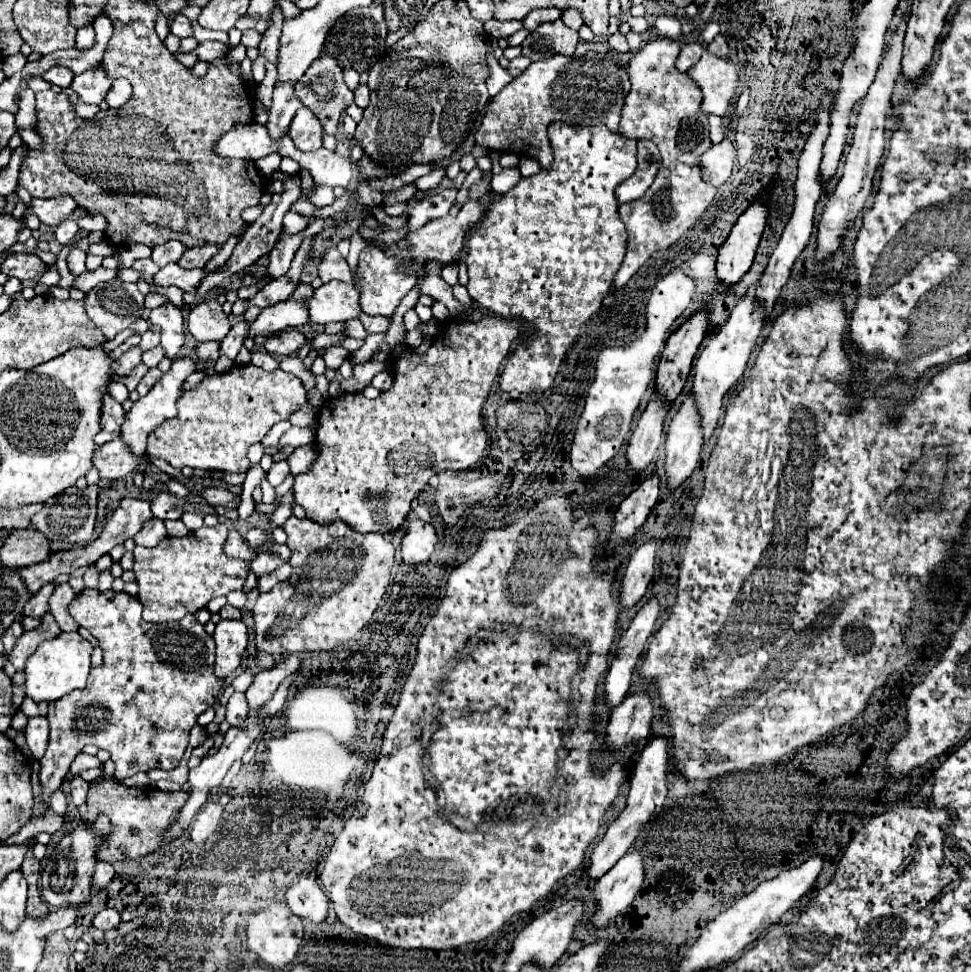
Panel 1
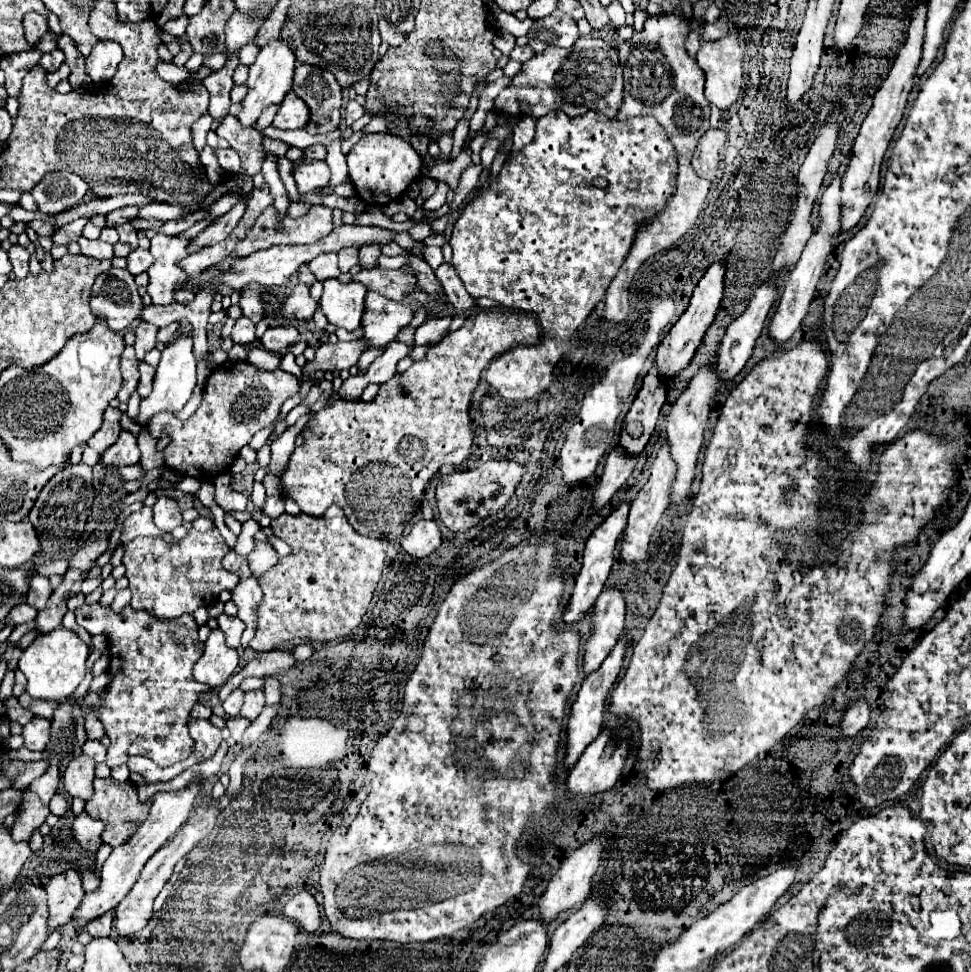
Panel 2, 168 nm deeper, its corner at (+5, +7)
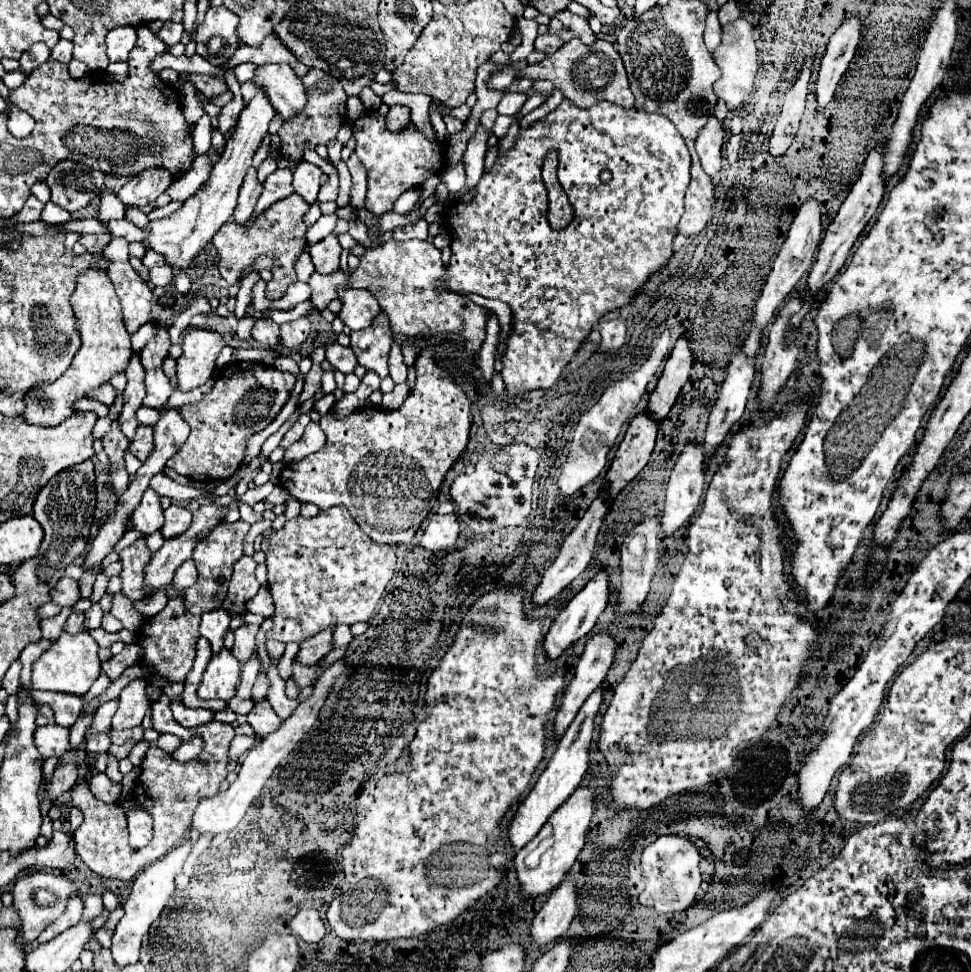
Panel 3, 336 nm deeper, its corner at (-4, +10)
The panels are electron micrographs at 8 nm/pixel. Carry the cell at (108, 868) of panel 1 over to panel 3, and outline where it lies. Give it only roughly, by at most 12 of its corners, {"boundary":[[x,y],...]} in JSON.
{"boundary":[[89,894],[82,920],[94,920],[103,909],[102,897]]}

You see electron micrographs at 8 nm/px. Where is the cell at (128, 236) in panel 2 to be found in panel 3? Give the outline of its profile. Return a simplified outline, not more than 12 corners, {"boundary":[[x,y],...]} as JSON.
{"boundary":[[256,91],[208,181],[166,219],[140,229],[102,221],[146,241],[174,269],[232,217],[238,189],[274,117]]}

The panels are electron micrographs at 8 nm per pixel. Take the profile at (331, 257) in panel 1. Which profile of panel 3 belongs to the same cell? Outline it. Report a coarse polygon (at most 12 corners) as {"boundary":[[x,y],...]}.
{"boundary":[[334,233],[308,249],[316,271],[340,267],[342,247]]}

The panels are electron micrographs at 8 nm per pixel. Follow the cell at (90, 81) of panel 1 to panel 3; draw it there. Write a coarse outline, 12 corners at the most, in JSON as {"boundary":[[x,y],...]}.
{"boundary":[[138,25],[116,27],[108,33],[110,63],[128,61],[136,45]]}

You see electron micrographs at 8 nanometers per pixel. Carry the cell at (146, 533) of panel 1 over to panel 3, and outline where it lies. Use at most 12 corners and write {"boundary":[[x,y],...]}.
{"boundary":[[154,489],[144,493],[132,519],[134,529],[152,535],[164,513]]}

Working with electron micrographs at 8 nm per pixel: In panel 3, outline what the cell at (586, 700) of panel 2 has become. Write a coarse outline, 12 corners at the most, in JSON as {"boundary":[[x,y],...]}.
{"boundary":[[606,685],[590,695],[510,819],[520,851],[588,769]]}

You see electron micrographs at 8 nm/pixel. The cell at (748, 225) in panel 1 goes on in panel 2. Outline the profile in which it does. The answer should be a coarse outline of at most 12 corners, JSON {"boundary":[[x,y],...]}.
{"boundary":[[725,260],[699,280],[691,304],[657,348],[659,376],[683,370],[725,294]]}

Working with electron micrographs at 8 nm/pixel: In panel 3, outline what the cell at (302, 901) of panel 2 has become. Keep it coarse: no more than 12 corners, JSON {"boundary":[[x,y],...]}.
{"boundary":[[302,909],[290,929],[304,943],[320,943],[326,925],[316,909]]}

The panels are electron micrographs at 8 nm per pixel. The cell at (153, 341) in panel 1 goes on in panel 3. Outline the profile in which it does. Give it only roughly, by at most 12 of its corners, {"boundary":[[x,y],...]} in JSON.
{"boundary":[[162,327],[140,351],[144,369],[162,367],[170,335]]}

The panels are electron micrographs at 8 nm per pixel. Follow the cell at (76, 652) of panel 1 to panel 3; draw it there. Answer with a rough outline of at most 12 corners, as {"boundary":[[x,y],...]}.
{"boundary":[[62,633],[32,665],[32,689],[84,695],[98,643]]}

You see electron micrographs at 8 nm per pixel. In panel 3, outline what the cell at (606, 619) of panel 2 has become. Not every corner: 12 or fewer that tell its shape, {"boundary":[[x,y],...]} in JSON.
{"boundary":[[608,633],[588,641],[554,719],[566,733],[584,701],[602,685],[614,661]]}

